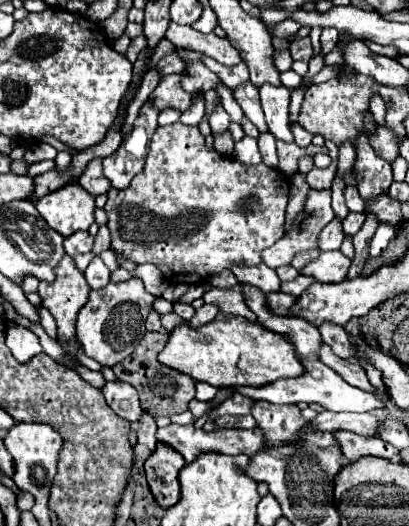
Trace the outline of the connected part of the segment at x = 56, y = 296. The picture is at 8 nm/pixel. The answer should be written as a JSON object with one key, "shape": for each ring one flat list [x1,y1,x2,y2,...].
{"shape":[[65,255,63,257,63,261,57,265,57,269,55,269,55,281,53,283,41,283,39,285,39,295,41,295,41,305,45,307,45,309,49,309,49,313,55,317,55,323,57,323,57,341,59,341,59,345,63,347,63,353,65,353,65,357,69,359,69,361,73,361,73,363,81,363,79,359,77,359,77,349,79,349,79,341,77,341,77,337,75,337,75,323,77,323,77,313,79,313,79,309,87,303,87,297,89,297,89,285,87,285,87,281,85,281,85,277,83,277,83,273,73,265,73,259,69,257,69,255]]}

